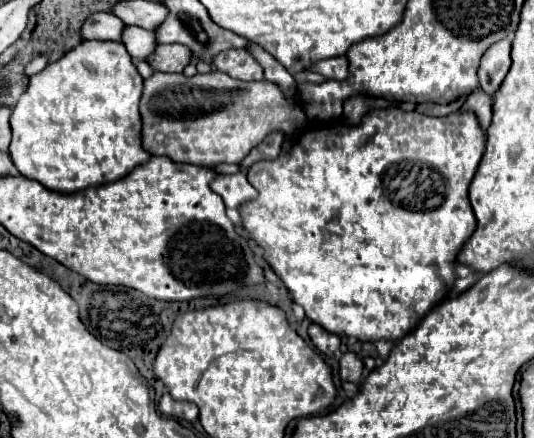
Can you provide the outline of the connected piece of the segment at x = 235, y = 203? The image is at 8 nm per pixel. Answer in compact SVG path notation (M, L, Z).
M238 172L238 174L224 174L220 178L216 178L210 188L214 192L218 192L226 204L226 208L240 208L242 204L254 200L258 196L258 192L254 190L254 186L250 186L246 174Z

